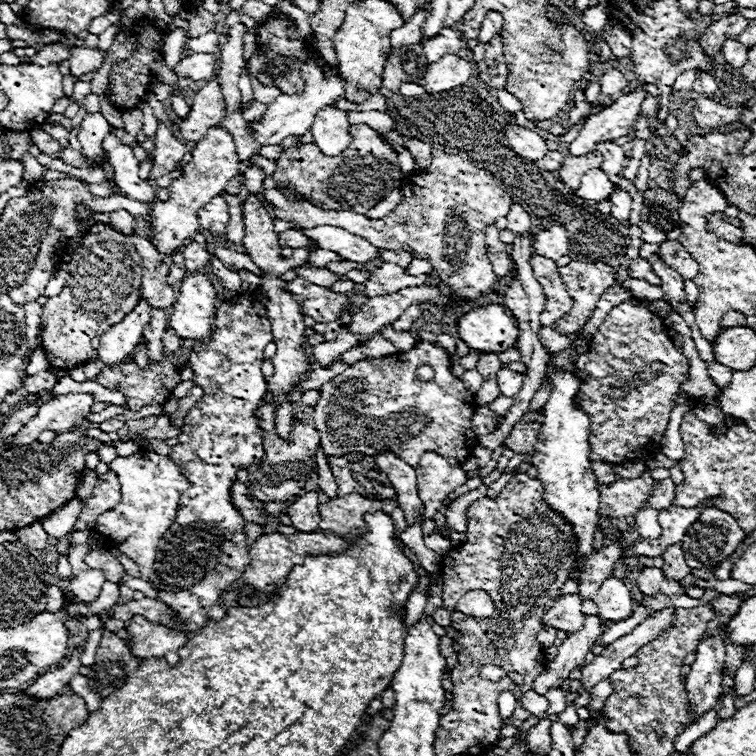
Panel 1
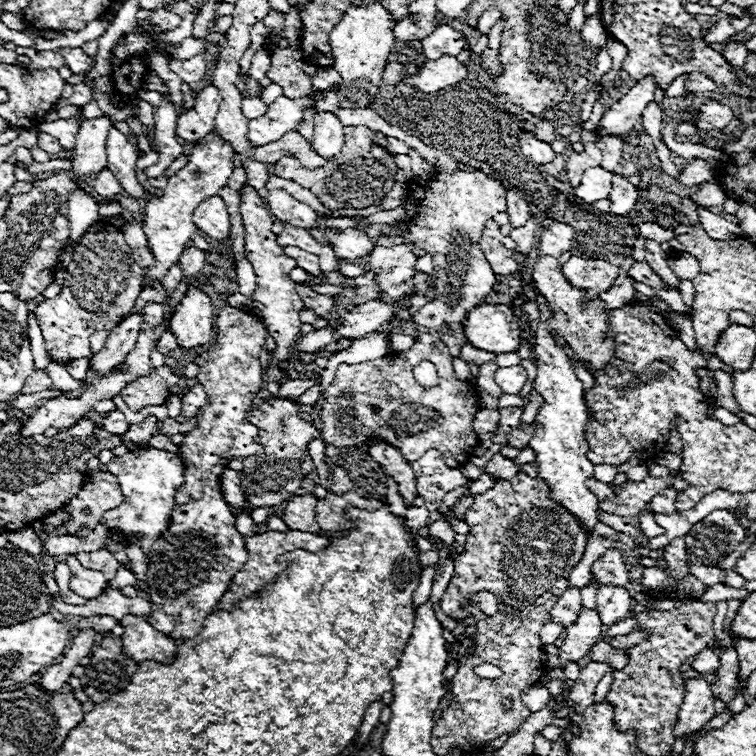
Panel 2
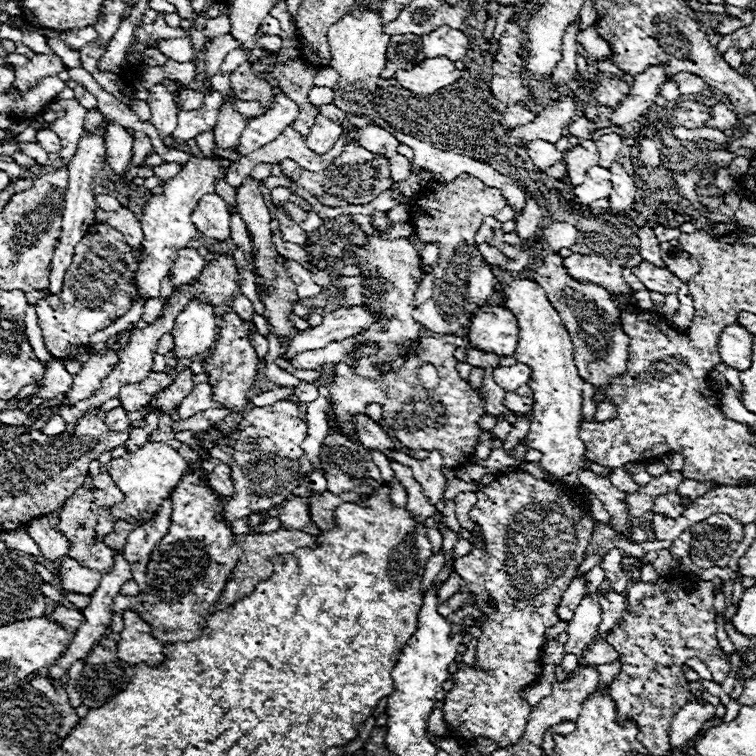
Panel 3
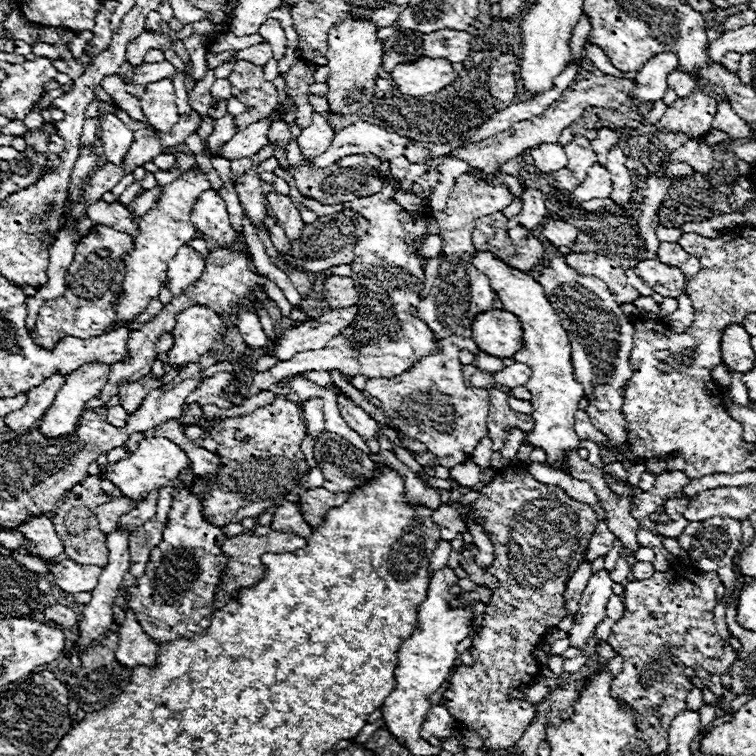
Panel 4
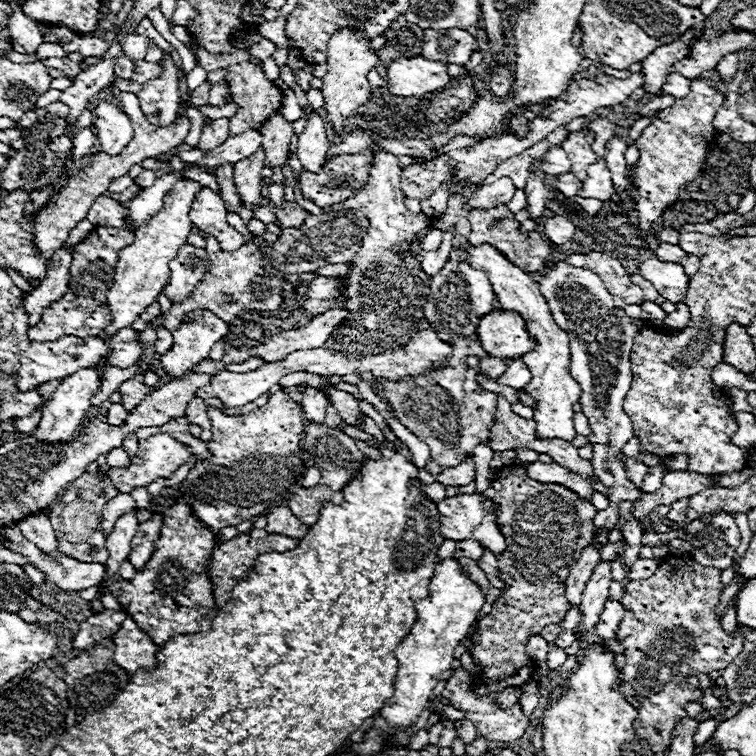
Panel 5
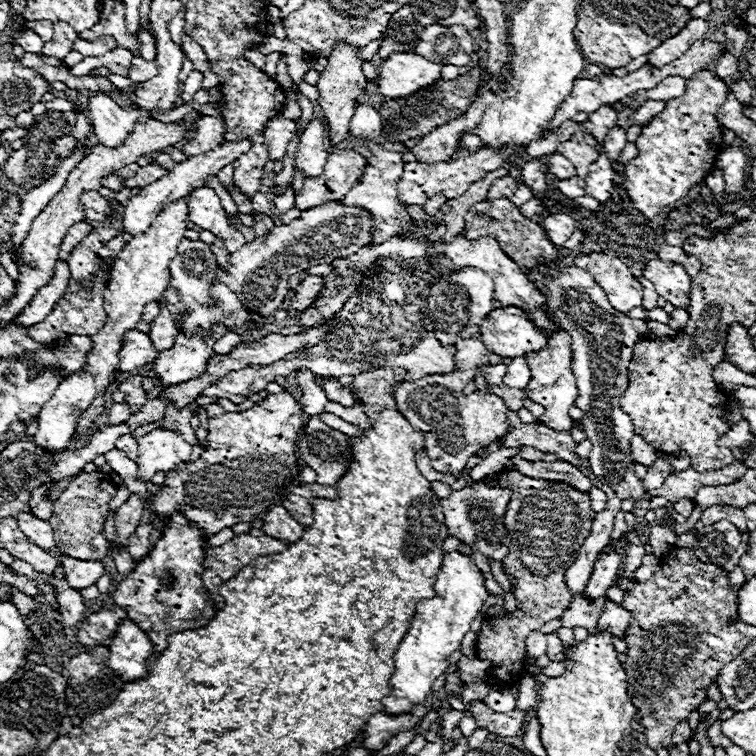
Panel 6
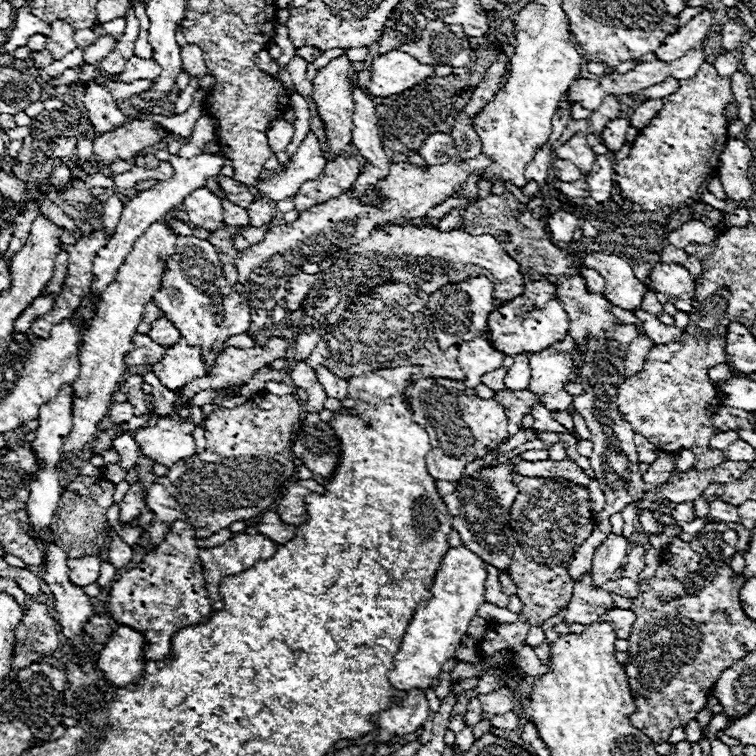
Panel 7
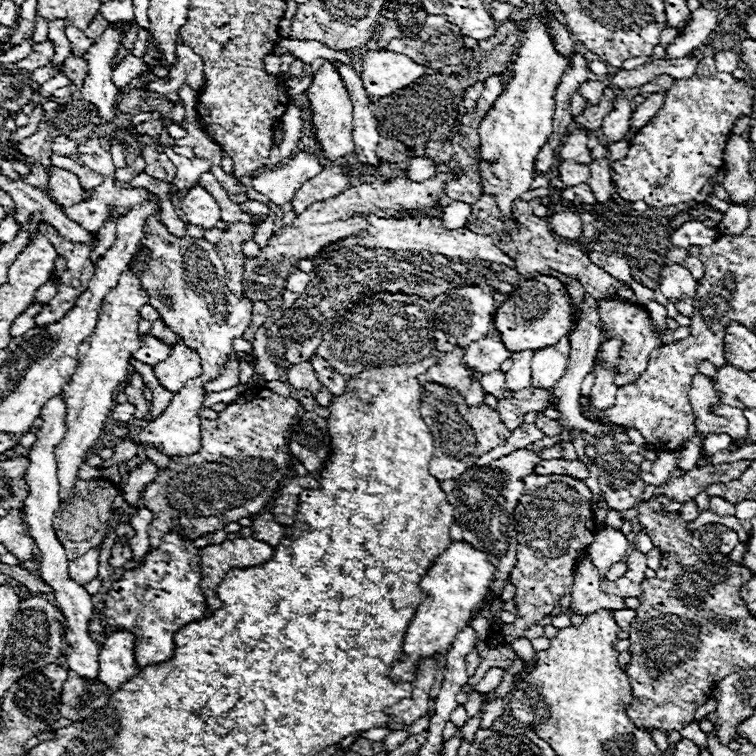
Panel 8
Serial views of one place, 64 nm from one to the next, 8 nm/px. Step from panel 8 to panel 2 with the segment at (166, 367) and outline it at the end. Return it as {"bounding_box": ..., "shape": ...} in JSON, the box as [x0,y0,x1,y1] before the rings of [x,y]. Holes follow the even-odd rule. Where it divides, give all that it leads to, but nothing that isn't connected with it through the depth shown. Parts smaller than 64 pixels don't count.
{"bounding_box":[170,284,214,352],"shape":[[[188,284],[182,304],[172,316],[170,332],[184,352],[210,344],[214,336],[214,306],[206,292]]]}

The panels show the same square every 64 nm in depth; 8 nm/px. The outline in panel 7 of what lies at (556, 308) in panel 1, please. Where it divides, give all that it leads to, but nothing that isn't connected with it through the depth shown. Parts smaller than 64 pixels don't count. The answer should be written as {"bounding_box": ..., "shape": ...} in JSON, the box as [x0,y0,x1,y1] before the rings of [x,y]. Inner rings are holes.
{"bounding_box":[558,274,646,580],"shape":[[[580,274],[564,278],[558,284],[558,298],[562,300],[564,310],[568,312],[568,320],[570,320],[568,334],[574,340],[582,340],[590,332],[594,338],[588,344],[590,346],[590,352],[586,358],[588,366],[582,368],[582,376],[586,376],[590,380],[590,386],[586,386],[586,390],[574,398],[572,406],[576,412],[580,412],[580,416],[584,418],[584,422],[592,434],[590,440],[594,444],[594,452],[590,456],[590,466],[594,470],[596,480],[600,482],[600,488],[606,494],[604,510],[594,516],[592,536],[576,550],[574,560],[570,564],[570,576],[574,580],[578,580],[582,574],[586,574],[592,568],[592,554],[594,554],[596,546],[612,532],[610,516],[616,512],[622,512],[630,502],[642,500],[642,496],[646,492],[642,474],[638,470],[638,464],[640,464],[638,452],[632,442],[634,430],[616,410],[618,408],[616,394],[618,394],[618,386],[620,386],[620,376],[624,374],[624,356],[626,356],[630,342],[636,338],[638,330],[634,326],[620,326],[616,322],[616,318],[608,312],[608,300],[604,296],[590,294],[584,278]]]}

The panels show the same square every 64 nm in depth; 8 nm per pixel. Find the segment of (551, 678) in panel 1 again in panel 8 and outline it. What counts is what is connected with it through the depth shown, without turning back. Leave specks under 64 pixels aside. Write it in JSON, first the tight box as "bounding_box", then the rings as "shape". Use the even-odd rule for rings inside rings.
{"bounding_box":[588,526,630,580],"shape":[[[608,526],[600,532],[596,532],[594,542],[588,546],[588,556],[592,558],[594,566],[602,572],[602,580],[604,580],[608,568],[614,562],[626,560],[628,550],[630,550],[630,542],[622,534],[622,530],[616,530],[616,528]]]}

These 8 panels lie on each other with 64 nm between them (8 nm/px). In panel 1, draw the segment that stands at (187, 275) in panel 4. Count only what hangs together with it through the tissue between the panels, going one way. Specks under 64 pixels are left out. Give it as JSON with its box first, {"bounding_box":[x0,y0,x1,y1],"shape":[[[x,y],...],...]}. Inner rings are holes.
{"bounding_box":[182,242,210,272],"shape":[[[190,242],[188,246],[184,246],[182,254],[184,254],[184,268],[188,272],[200,272],[210,264],[210,254],[198,242]]]}

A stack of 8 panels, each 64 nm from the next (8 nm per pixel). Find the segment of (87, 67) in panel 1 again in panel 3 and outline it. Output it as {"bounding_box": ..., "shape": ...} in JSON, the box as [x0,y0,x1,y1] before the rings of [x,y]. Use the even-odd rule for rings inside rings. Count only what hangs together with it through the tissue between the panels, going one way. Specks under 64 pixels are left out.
{"bounding_box":[38,28,80,68],"shape":[[[42,28],[42,30],[38,30],[38,32],[46,38],[46,44],[54,50],[54,54],[60,56],[60,60],[62,60],[66,66],[70,66],[70,68],[80,66],[80,56],[78,56],[78,52],[70,50],[70,48],[58,38],[58,32],[56,32],[56,30],[46,30],[46,28]]]}

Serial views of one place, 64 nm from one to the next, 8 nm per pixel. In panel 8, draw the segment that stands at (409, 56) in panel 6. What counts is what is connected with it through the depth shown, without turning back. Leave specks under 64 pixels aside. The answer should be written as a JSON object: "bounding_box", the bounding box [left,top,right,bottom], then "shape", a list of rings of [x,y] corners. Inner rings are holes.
{"bounding_box":[360,50,426,98],"shape":[[[368,50],[362,54],[360,78],[368,98],[384,98],[406,88],[416,78],[424,76],[426,66],[412,62],[404,54]]]}

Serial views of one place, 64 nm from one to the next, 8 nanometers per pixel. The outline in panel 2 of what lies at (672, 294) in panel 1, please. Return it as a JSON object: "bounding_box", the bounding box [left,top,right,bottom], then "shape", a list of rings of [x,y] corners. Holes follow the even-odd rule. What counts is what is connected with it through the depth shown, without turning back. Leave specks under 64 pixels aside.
{"bounding_box":[645,239,680,286],"shape":[[[645,239],[645,261],[650,267],[668,282],[670,286],[678,286],[680,278],[670,270],[663,254],[664,251],[656,241]]]}

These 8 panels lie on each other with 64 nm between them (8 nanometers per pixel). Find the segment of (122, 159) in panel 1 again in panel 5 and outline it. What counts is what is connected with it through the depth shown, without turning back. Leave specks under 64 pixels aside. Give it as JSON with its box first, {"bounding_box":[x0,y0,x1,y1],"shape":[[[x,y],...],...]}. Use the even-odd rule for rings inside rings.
{"bounding_box":[94,100,132,154],"shape":[[[98,100],[94,108],[94,128],[100,146],[108,154],[118,154],[132,140],[132,122],[118,106],[108,100]]]}

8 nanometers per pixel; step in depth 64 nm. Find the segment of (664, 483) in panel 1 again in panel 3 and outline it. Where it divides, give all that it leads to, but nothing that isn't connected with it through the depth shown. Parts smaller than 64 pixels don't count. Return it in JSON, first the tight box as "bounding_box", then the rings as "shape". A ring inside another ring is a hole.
{"bounding_box":[654,492,684,516],"shape":[[[670,492],[670,494],[664,494],[664,496],[658,496],[656,498],[656,508],[654,508],[656,514],[664,514],[664,516],[680,516],[680,512],[684,512],[684,504],[682,504],[682,498],[676,494],[676,492]]]}

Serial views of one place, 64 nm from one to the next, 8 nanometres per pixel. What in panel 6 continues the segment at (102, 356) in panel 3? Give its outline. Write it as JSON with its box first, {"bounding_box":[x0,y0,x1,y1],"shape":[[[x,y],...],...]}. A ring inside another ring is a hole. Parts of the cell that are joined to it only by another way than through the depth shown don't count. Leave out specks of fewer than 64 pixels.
{"bounding_box":[34,372,96,452],"shape":[[[76,372],[76,374],[68,376],[64,382],[60,382],[54,396],[48,400],[48,404],[44,404],[44,408],[38,414],[38,432],[34,434],[34,444],[40,444],[40,448],[50,450],[50,452],[62,452],[64,448],[68,448],[76,422],[78,422],[82,410],[88,408],[88,404],[92,402],[94,394],[96,394],[96,386],[94,386],[94,380],[90,374]]]}

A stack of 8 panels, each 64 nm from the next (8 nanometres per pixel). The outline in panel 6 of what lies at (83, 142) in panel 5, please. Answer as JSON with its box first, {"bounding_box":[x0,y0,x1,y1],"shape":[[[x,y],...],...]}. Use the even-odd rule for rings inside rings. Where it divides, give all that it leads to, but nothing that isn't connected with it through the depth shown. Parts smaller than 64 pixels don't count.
{"bounding_box":[12,144,86,246],"shape":[[[78,144],[76,150],[74,150],[74,154],[68,156],[68,160],[64,160],[64,162],[56,168],[56,172],[54,172],[44,184],[32,188],[28,194],[22,196],[20,216],[16,218],[16,228],[12,230],[12,232],[14,232],[14,234],[12,234],[12,244],[20,246],[20,244],[24,242],[24,238],[26,238],[26,234],[28,234],[28,230],[30,230],[32,220],[48,206],[48,202],[52,200],[52,196],[62,190],[62,184],[66,182],[68,174],[74,170],[74,166],[76,166],[84,156],[86,156],[86,154],[82,152],[82,146]]]}

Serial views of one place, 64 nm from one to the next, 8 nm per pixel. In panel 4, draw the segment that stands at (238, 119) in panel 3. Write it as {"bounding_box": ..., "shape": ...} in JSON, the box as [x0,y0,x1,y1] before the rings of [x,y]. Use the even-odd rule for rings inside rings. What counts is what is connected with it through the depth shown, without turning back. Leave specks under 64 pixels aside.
{"bounding_box":[206,114,236,150],"shape":[[[226,114],[226,116],[222,116],[222,118],[216,120],[214,132],[206,138],[206,146],[208,146],[210,150],[220,148],[220,146],[226,144],[234,134],[236,134],[236,130],[234,130],[234,116]]]}

